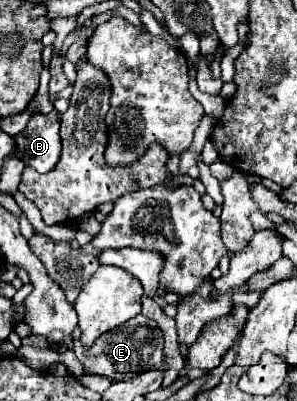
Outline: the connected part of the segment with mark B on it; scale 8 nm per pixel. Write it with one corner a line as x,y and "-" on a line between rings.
32,115
26,129
22,133
16,135
16,145
18,145
18,159
22,159
26,163
26,167
36,169
38,173
48,173
56,167
58,159
60,159
60,151
62,151
62,141
58,135
60,129
60,117
58,115

